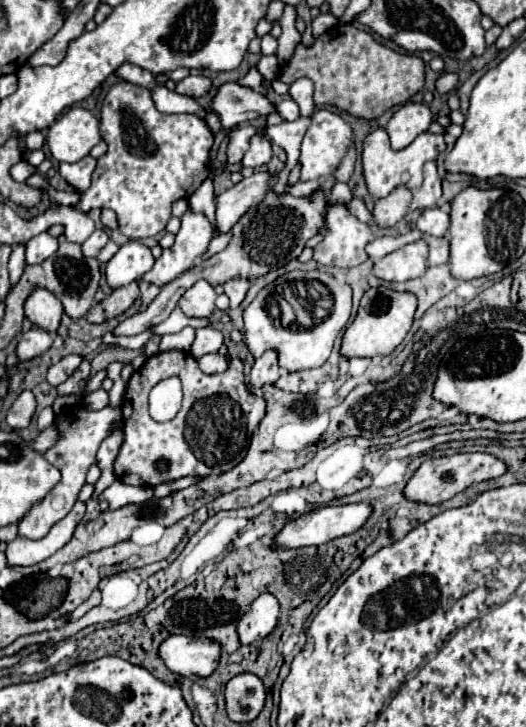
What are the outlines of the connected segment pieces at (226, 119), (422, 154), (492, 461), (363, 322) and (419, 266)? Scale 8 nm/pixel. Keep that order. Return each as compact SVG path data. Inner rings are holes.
M225 84L219 88L213 100L213 110L221 116L222 130L215 135L210 151L211 162L216 160L219 146L231 126L255 120L259 116L269 116L275 106L251 88L245 88L241 84Z
M375 128L363 142L363 176L367 182L369 194L375 198L385 198L397 186L407 186L411 190L419 188L423 182L423 164L429 160L437 160L441 148L445 150L443 134L423 132L407 148L393 150L389 144L387 132L383 128Z
M475 452L475 454L453 454L453 456L441 456L441 458L431 458L419 466L419 470L413 474L409 484L405 486L405 496L415 502L423 504L441 504L455 494L463 492L475 482L491 480L507 472L507 466L503 460L499 460L493 454L485 452Z
M387 286L369 288L365 296L361 298L359 310L355 320L349 324L349 328L343 334L341 342L341 356L343 358L375 358L375 356L389 356L407 336L413 314L417 308L417 300L413 294L395 292Z
M417 240L397 252L387 254L373 266L373 274L387 282L405 282L419 278L427 270L427 242Z

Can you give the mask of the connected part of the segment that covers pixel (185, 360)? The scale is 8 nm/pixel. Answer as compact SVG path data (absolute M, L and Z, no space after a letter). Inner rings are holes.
M169 350L169 352L159 352L159 354L151 356L143 368L133 372L133 376L127 384L123 404L121 404L121 416L123 416L125 440L123 440L119 454L115 458L115 476L125 484L153 488L153 486L167 482L167 480L177 480L177 478L185 478L185 476L199 476L199 478L205 478L211 474L219 476L219 474L235 468L245 458L247 448L249 448L249 438L251 438L253 430L257 428L257 424L261 422L261 418L265 416L265 400L247 390L243 362L239 358L229 356L229 368L221 374L209 376L209 374L203 374L199 370L197 360L189 352ZM171 376L181 378L183 406L173 420L159 424L149 416L147 396L157 382L161 382L163 378L171 378ZM157 462L167 462L167 468L163 472L159 472Z

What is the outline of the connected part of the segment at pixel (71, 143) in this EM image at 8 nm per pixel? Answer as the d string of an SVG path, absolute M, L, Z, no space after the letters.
M69 108L47 134L47 146L57 162L77 162L101 142L99 120L85 108Z

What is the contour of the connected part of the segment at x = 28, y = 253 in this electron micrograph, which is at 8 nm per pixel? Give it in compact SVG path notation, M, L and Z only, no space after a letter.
M43 232L43 234L33 236L25 244L25 260L27 260L27 264L37 264L37 262L43 262L45 258L49 258L51 254L55 254L55 250L57 250L57 238Z

